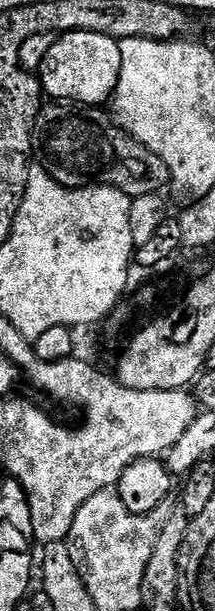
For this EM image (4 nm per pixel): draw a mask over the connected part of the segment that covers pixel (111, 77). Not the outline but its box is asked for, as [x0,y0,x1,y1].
[37,30,121,108]

